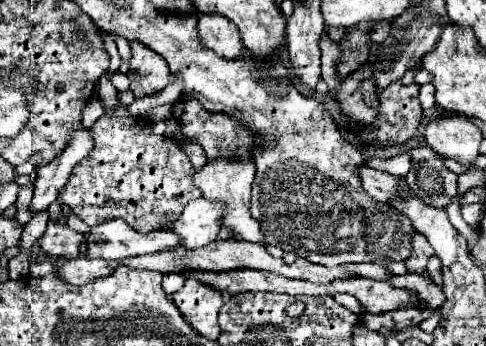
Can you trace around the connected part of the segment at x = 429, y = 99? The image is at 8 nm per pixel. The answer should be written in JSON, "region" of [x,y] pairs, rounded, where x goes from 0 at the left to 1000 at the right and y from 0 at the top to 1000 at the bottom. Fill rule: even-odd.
{"region":[[[889,240],[872,243],[864,251],[862,289],[872,318],[895,306],[895,251]]]}

